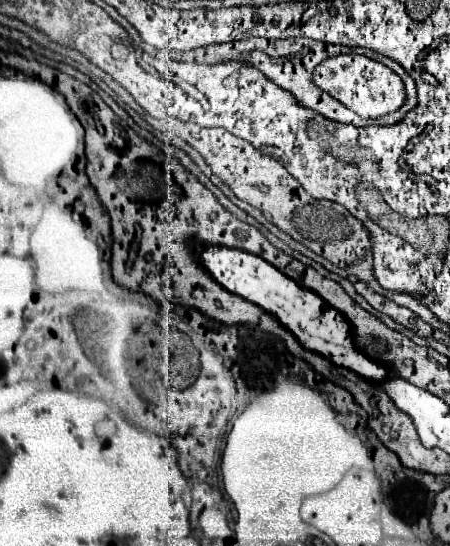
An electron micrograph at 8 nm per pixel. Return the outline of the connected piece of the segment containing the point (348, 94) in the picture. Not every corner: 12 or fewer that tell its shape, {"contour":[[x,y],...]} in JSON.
{"contour":[[337,55],[313,81],[365,119],[391,115],[405,85],[383,63]]}

